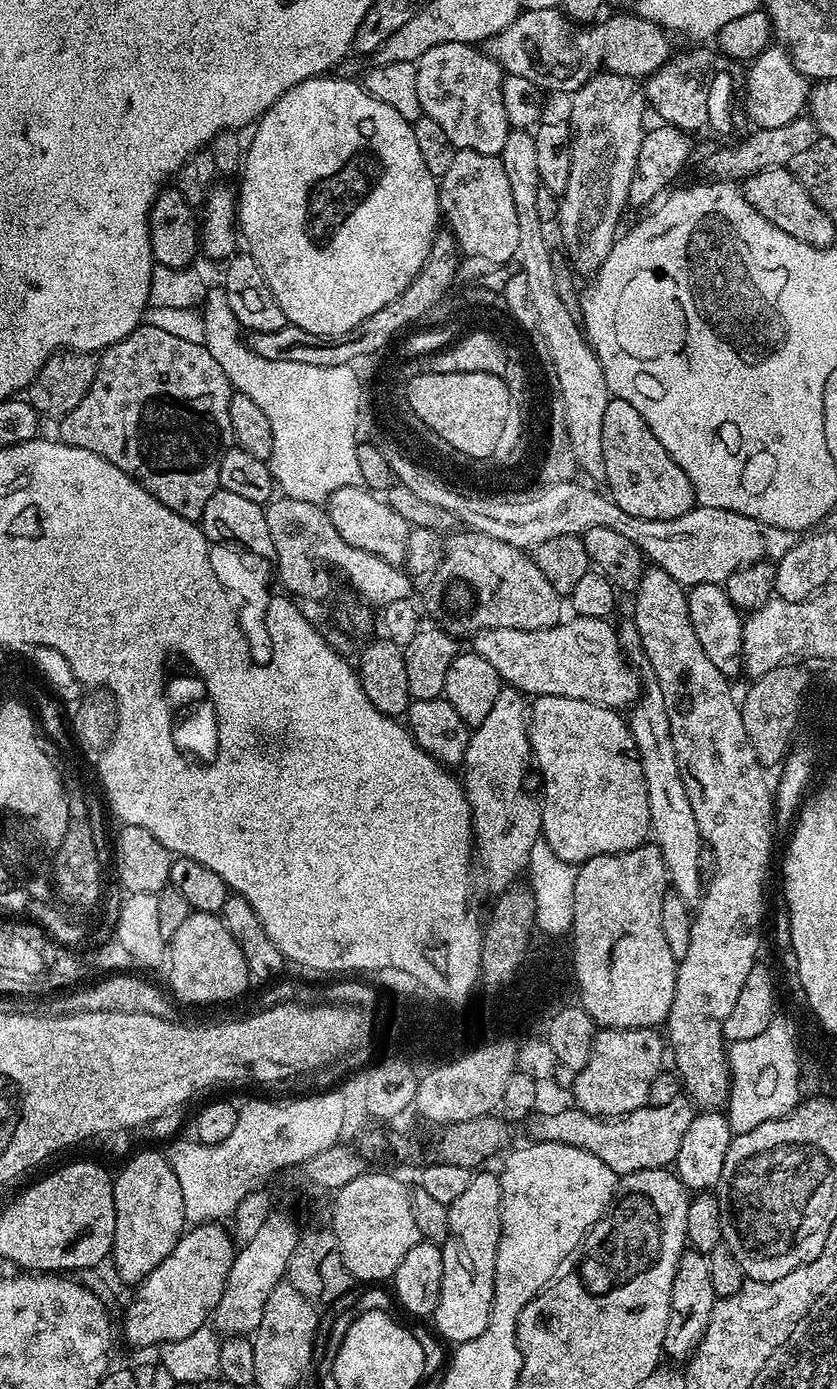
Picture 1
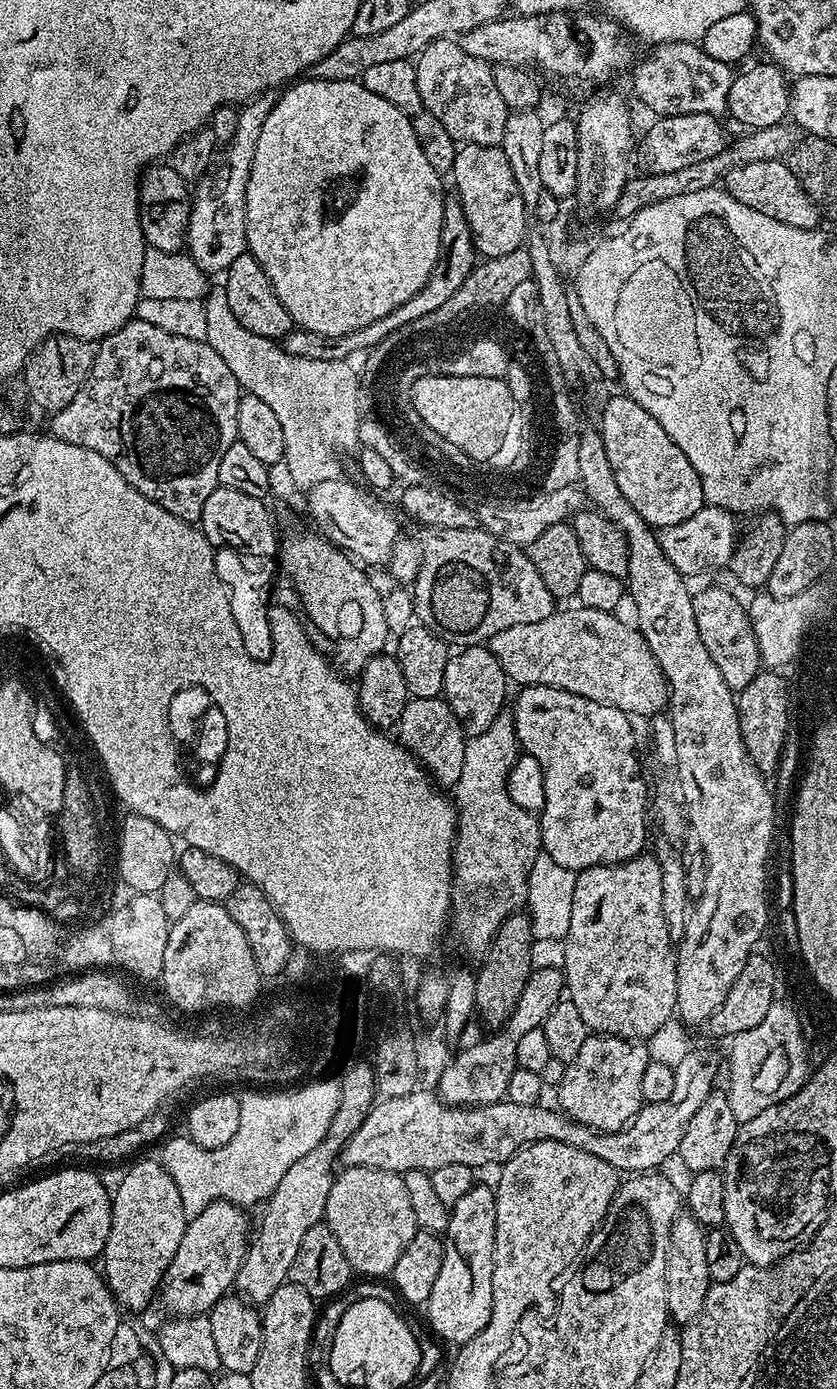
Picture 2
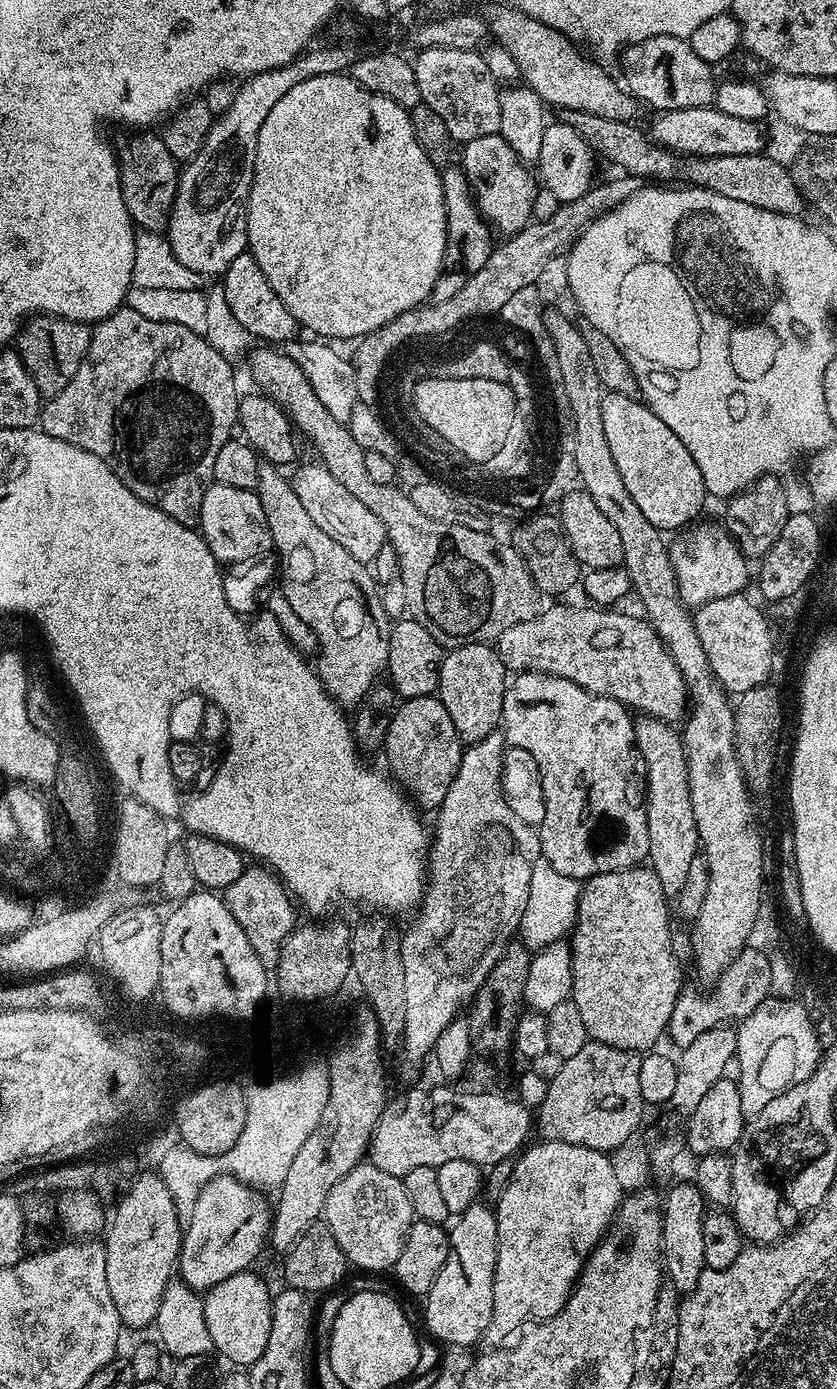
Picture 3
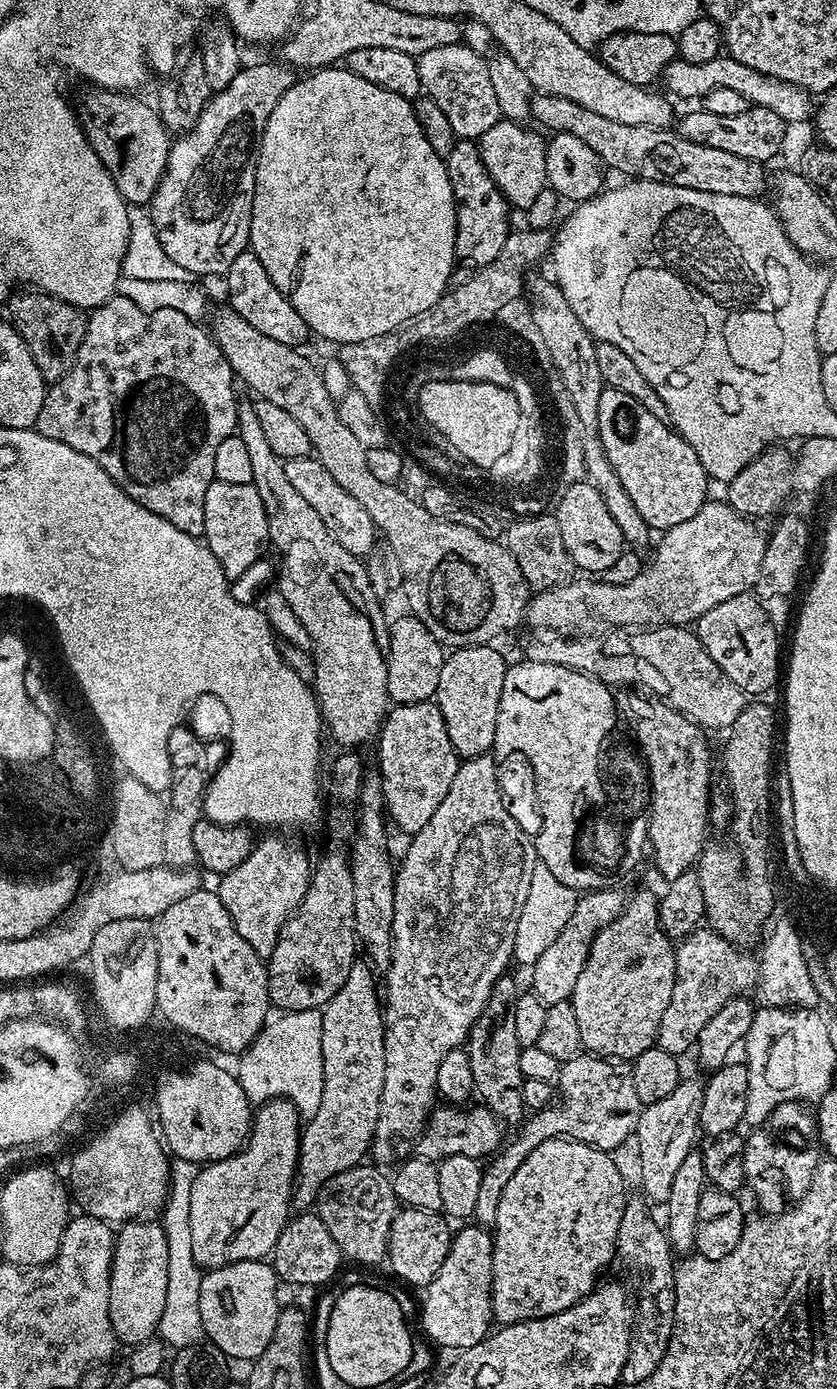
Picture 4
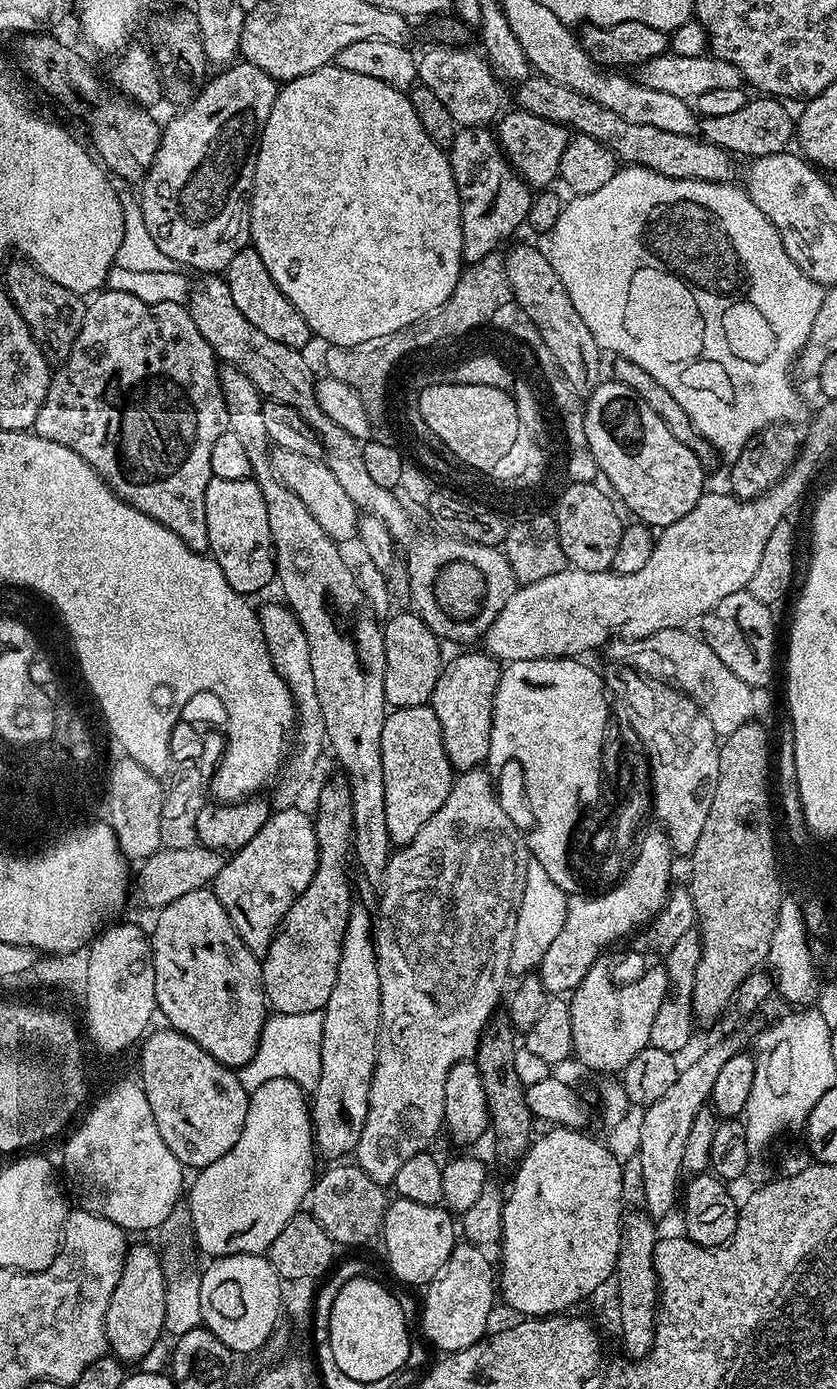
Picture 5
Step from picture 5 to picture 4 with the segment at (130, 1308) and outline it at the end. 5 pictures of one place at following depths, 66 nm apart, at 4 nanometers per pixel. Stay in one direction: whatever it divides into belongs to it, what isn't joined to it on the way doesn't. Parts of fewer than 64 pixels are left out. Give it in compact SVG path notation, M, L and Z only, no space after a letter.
M150 1218L125 1221L117 1231L110 1276L110 1320L119 1343L139 1346L159 1331L166 1306L169 1246L163 1225Z

